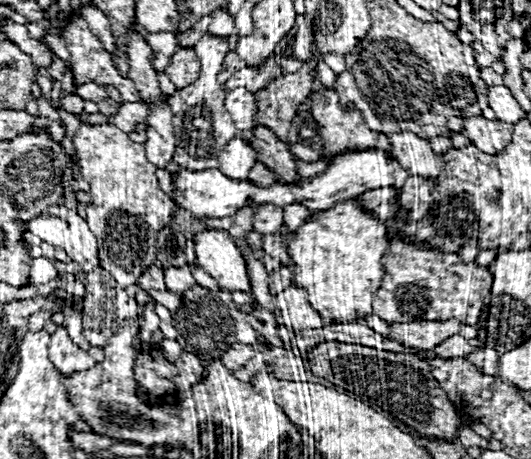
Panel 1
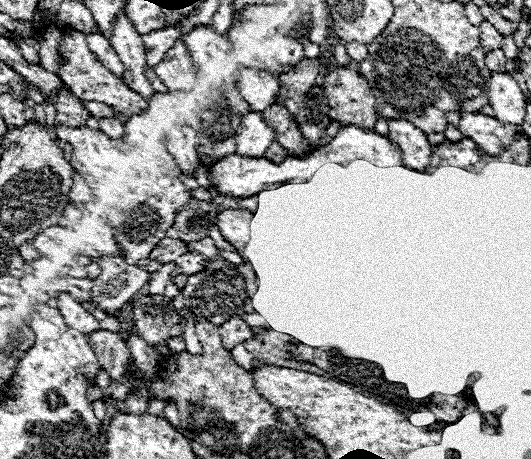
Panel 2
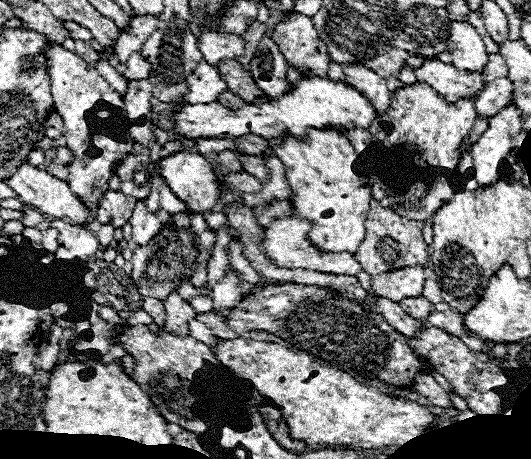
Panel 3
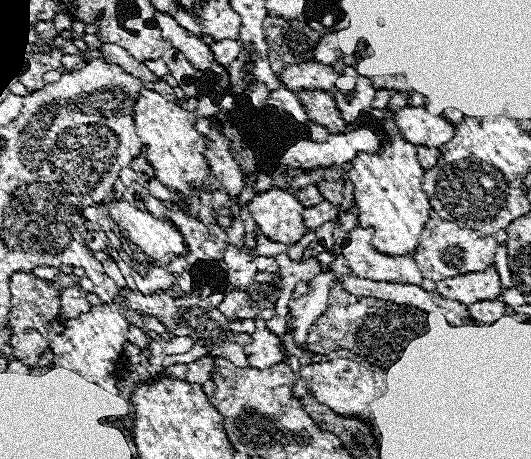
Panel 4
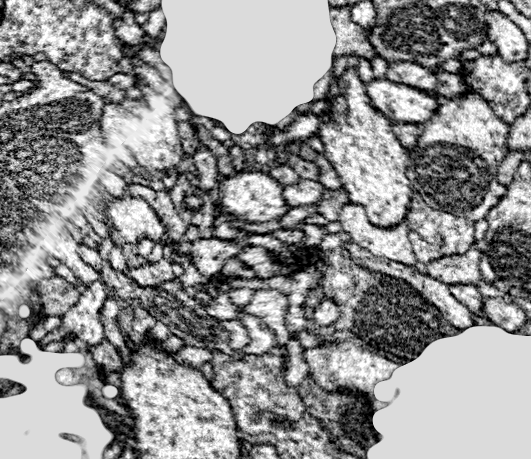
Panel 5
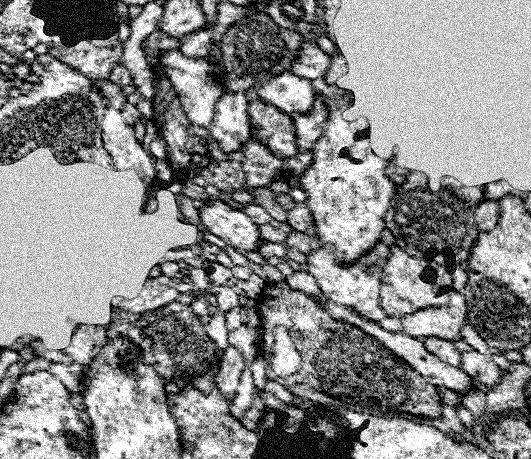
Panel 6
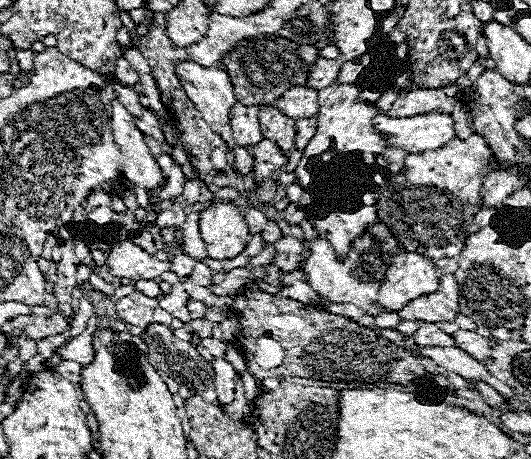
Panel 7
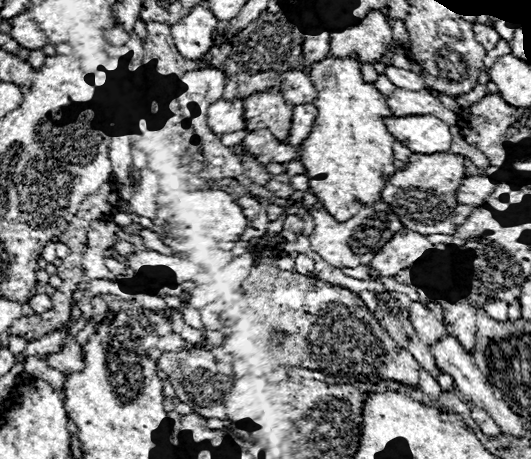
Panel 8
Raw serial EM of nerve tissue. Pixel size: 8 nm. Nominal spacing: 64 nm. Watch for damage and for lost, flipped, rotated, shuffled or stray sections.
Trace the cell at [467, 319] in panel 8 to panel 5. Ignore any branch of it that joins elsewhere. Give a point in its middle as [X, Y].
[508, 315]

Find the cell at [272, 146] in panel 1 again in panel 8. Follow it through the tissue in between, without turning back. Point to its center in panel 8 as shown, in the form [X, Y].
[264, 111]

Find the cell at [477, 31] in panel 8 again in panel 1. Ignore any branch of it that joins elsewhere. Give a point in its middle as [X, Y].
[491, 78]

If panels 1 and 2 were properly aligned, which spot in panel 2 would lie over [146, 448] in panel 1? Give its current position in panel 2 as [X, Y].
[144, 412]

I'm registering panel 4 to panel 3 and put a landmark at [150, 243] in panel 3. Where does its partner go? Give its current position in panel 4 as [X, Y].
[242, 281]

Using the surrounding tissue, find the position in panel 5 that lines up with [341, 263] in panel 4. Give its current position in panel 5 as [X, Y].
[340, 240]

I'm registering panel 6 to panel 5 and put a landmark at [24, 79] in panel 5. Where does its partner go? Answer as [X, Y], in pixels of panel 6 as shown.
[26, 74]

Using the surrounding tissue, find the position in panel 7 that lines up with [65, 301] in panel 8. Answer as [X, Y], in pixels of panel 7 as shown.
[64, 296]

